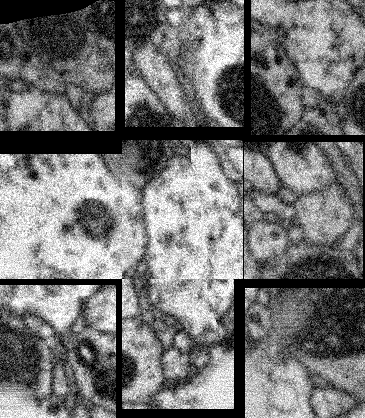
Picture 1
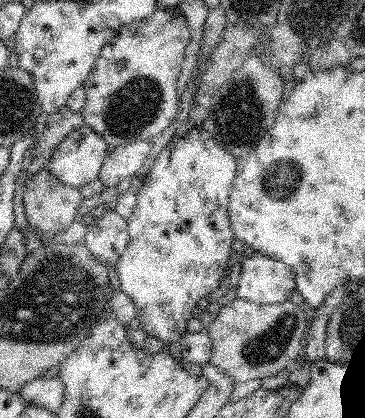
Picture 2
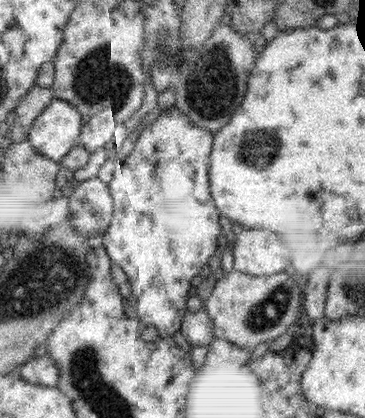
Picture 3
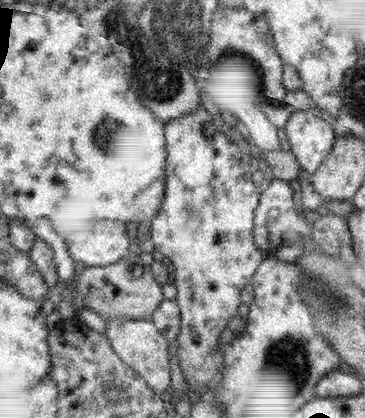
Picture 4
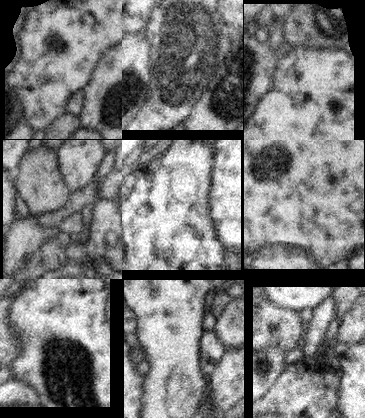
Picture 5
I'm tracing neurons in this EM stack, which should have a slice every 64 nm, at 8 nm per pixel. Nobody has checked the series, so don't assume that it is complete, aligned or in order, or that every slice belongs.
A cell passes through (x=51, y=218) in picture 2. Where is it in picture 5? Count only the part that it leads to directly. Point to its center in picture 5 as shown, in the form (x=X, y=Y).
(x=36, y=179)

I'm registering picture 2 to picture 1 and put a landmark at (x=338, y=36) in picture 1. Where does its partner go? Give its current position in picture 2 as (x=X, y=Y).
(x=45, y=39)

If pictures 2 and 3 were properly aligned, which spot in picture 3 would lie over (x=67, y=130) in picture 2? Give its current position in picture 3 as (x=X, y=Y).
(x=38, y=105)

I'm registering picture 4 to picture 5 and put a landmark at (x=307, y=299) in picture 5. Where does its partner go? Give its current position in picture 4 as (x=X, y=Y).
(x=79, y=256)

